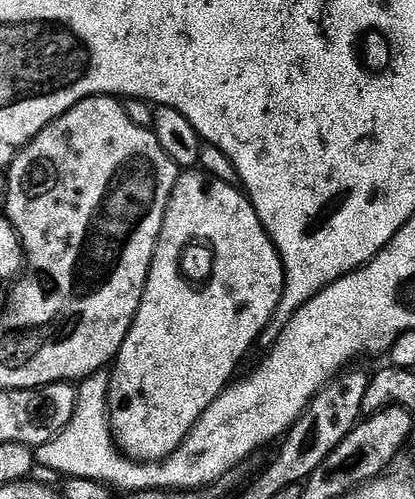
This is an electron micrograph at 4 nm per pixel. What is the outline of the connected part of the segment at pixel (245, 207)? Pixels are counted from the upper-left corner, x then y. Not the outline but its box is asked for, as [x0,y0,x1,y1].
[108,171,284,463]

